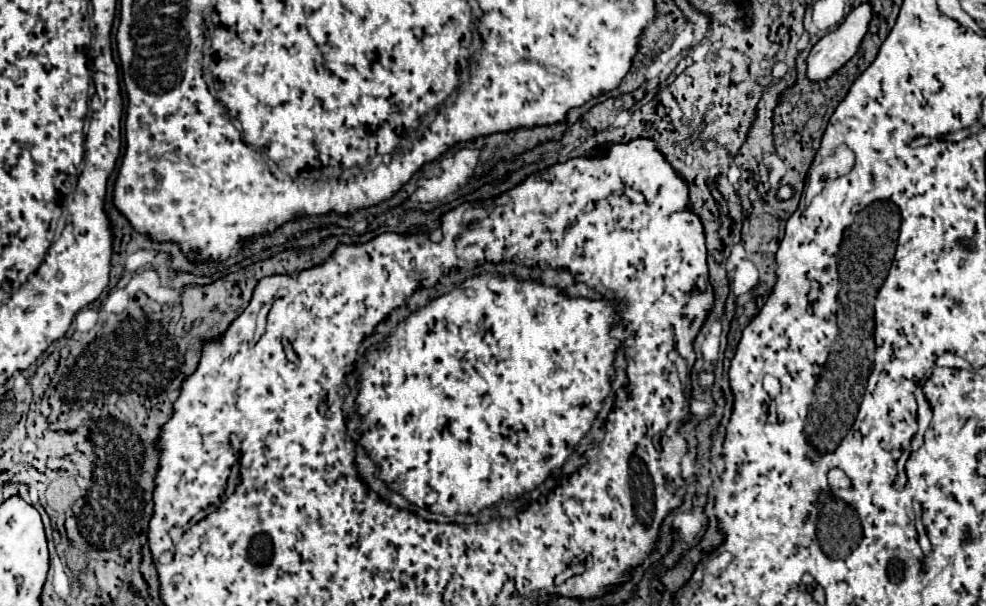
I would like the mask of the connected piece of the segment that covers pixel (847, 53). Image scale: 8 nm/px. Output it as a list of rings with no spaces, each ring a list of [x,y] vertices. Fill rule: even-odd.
[[[861,2],[855,6],[847,18],[827,36],[823,36],[807,58],[807,74],[811,80],[821,82],[827,80],[833,72],[837,72],[847,60],[857,52],[863,36],[869,30],[869,22],[873,18],[871,2]]]

